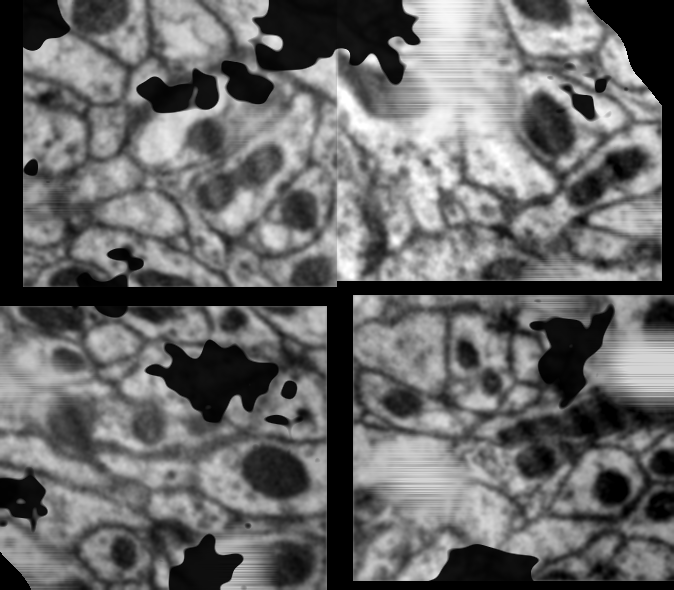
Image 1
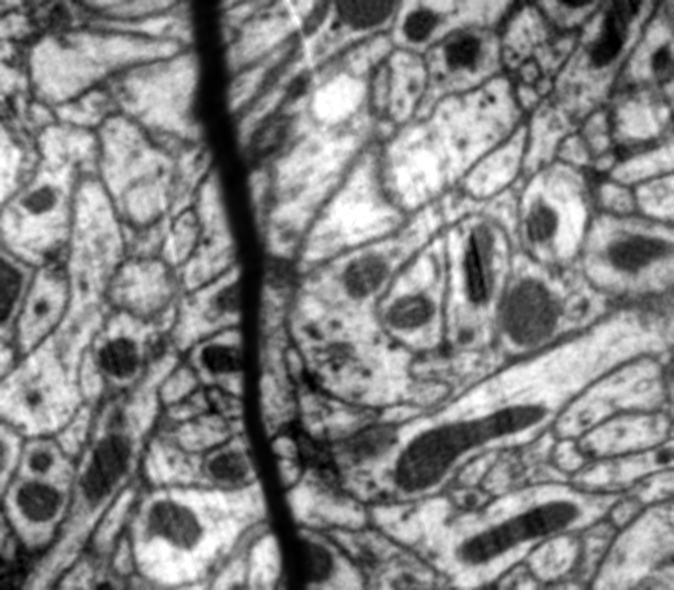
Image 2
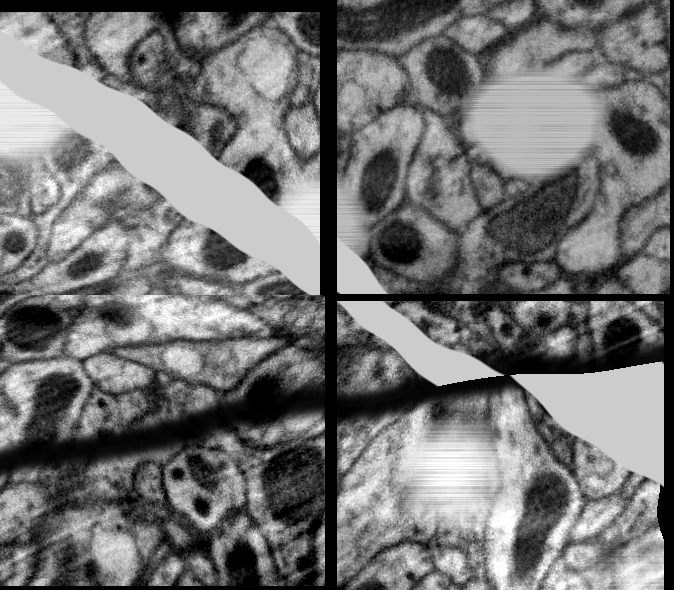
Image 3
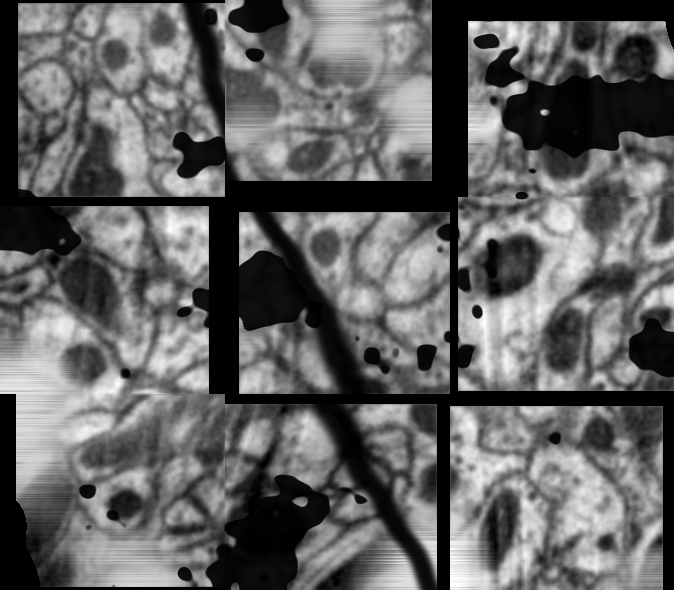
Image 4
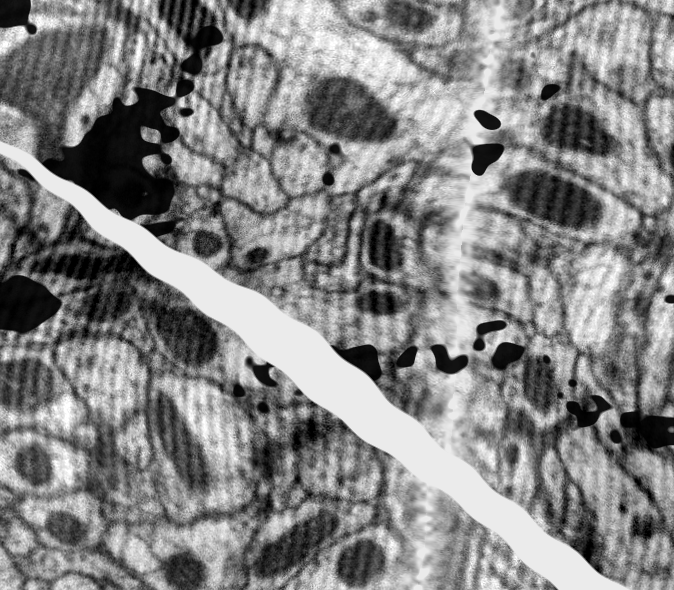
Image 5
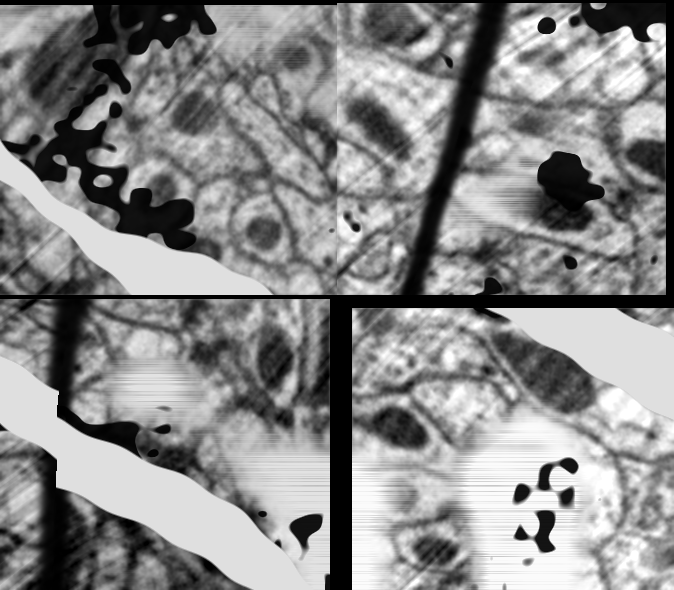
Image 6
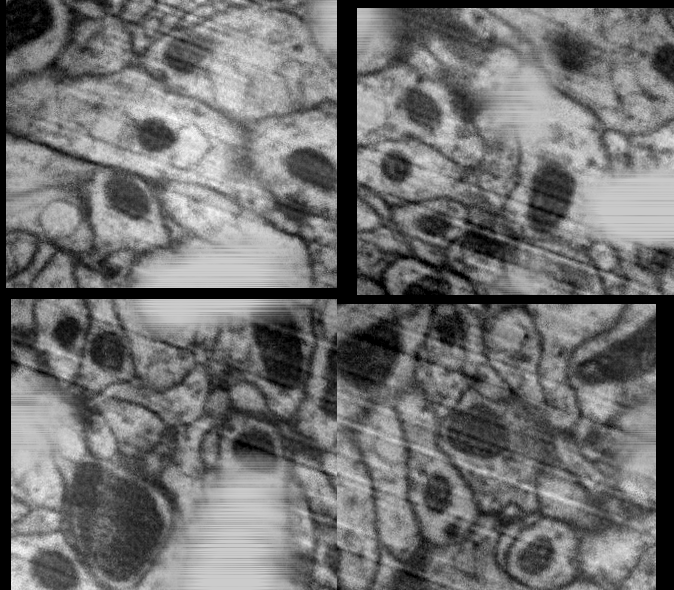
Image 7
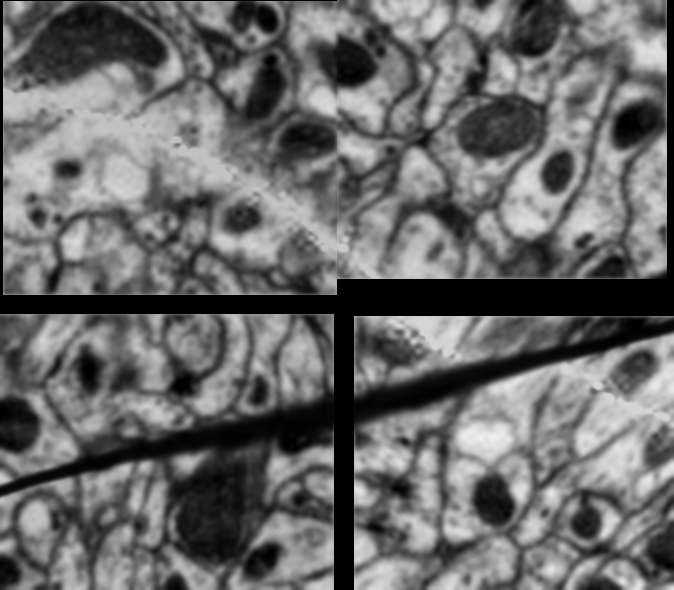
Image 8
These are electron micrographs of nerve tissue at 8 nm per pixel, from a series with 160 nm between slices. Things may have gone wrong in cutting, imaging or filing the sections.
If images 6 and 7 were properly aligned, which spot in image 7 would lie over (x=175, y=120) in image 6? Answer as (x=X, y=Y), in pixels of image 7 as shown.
(x=454, y=436)

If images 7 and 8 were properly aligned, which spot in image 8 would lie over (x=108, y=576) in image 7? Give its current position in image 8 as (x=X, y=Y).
(x=226, y=562)

